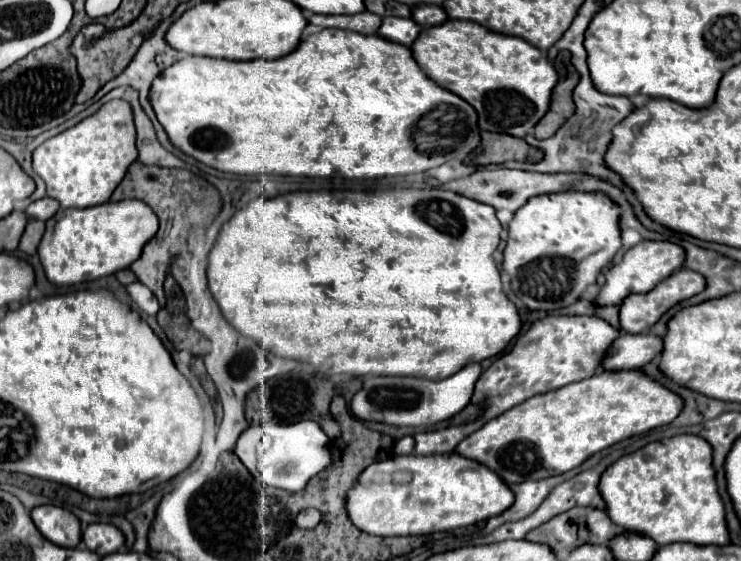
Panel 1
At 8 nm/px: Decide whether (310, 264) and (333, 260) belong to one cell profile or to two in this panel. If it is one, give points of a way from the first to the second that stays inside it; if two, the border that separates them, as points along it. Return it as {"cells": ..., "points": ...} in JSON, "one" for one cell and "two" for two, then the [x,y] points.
{"cells":"one","points":[[322,265]]}

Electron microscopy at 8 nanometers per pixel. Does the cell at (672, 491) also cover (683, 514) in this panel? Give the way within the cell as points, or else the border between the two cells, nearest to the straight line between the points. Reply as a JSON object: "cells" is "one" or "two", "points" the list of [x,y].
{"cells":"one","points":[[679,492],[687,513]]}

